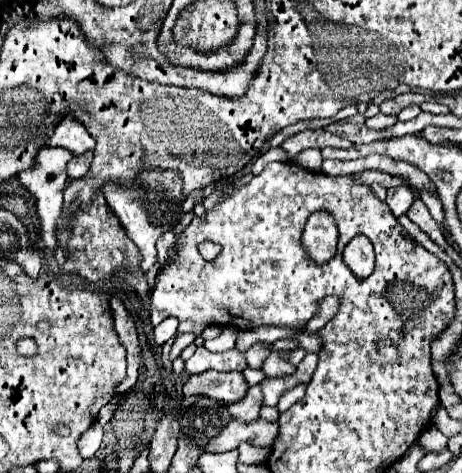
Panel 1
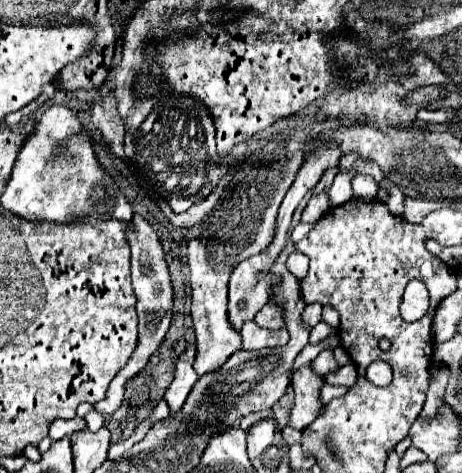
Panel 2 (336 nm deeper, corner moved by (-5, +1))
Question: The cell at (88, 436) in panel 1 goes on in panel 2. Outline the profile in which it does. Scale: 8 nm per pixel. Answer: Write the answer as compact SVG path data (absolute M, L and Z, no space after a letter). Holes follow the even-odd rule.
M95 409L85 415L85 421L87 421L87 427L89 427L91 431L99 431L99 429L105 425L105 417L103 417L99 411L95 411Z

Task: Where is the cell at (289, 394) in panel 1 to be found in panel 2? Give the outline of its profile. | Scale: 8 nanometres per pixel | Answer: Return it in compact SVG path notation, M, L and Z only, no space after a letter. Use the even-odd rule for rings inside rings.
M353 362L342 366L337 372L325 376L325 383L335 386L351 387L357 380L357 371Z

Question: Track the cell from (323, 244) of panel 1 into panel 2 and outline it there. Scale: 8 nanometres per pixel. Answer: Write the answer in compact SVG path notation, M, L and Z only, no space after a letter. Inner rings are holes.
M351 169L337 173L337 177L335 177L333 185L331 185L331 191L329 191L329 205L331 207L339 207L339 205L347 203L353 197L351 183L349 183L351 175L355 175Z

